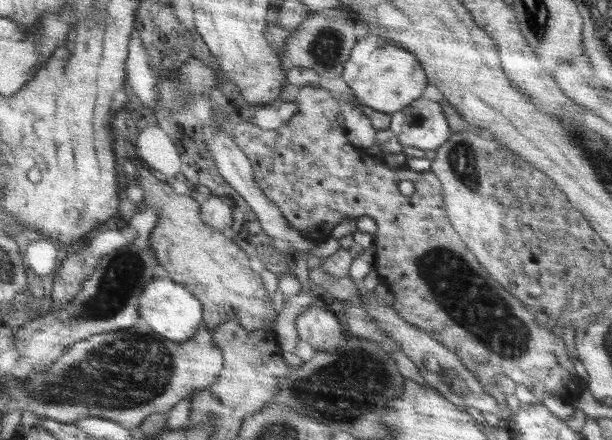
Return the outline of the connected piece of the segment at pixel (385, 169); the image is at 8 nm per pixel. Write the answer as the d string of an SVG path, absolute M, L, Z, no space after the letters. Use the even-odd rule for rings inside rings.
M304 86L296 94L294 101L298 103L298 112L280 128L275 128L274 130L264 130L260 126L255 125L252 121L243 121L237 119L236 123L231 128L232 138L235 143L238 145L238 148L242 149L242 152L246 153L246 157L250 159L252 168L254 169L254 178L258 181L260 186L264 188L264 192L270 200L276 203L276 207L280 211L280 214L284 215L287 224L294 229L298 229L304 237L311 238L314 242L326 242L331 236L332 230L334 230L342 221L348 218L348 221L357 221L362 216L370 216L373 218L374 223L376 224L375 232L375 247L376 247L376 271L380 278L380 282L383 282L388 286L388 290L392 292L394 296L394 302L392 307L400 318L404 318L406 322L421 328L426 331L434 340L437 340L441 345L444 345L446 348L450 349L457 358L464 363L464 366L478 377L480 380L480 385L484 388L486 393L490 393L496 384L496 376L498 374L506 374L509 376L515 383L524 384L538 399L539 402L542 402L542 399L546 395L558 395L566 399L568 396L568 384L576 378L576 371L574 370L574 360L570 356L570 351L568 350L564 340L561 336L554 334L553 330L544 328L544 326L538 326L532 318L535 314L530 310L526 310L526 304L524 302L518 302L518 298L506 294L506 290L502 290L502 286L498 286L498 282L494 282L488 272L478 264L478 260L474 258L474 254L466 248L466 244L462 242L461 238L458 238L458 233L453 229L449 218L446 214L443 194L442 194L442 184L440 184L440 179L436 177L431 170L416 172L414 170L392 170L387 165L386 162L381 157L374 157L367 153L362 148L358 146L351 145L347 141L347 131L345 127L341 127L338 124L338 114L341 112L341 107L339 100L332 96L331 92L327 89L320 89L316 86ZM401 180L410 180L414 183L415 190L412 196L405 196L400 193L398 190L398 184ZM412 260L412 272L410 276L398 276L398 274L406 274L402 270L408 270L408 262Z

